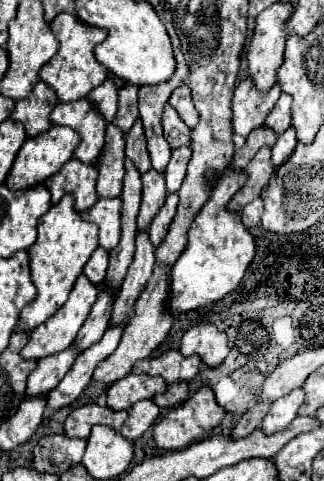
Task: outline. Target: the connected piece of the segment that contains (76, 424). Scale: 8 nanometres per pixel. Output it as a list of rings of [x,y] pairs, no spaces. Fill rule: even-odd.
[[[86,403],[82,407],[76,407],[64,421],[64,433],[68,437],[80,437],[88,439],[92,425],[108,425],[114,429],[120,429],[126,421],[126,411],[112,411],[110,407],[100,407],[96,403]]]

